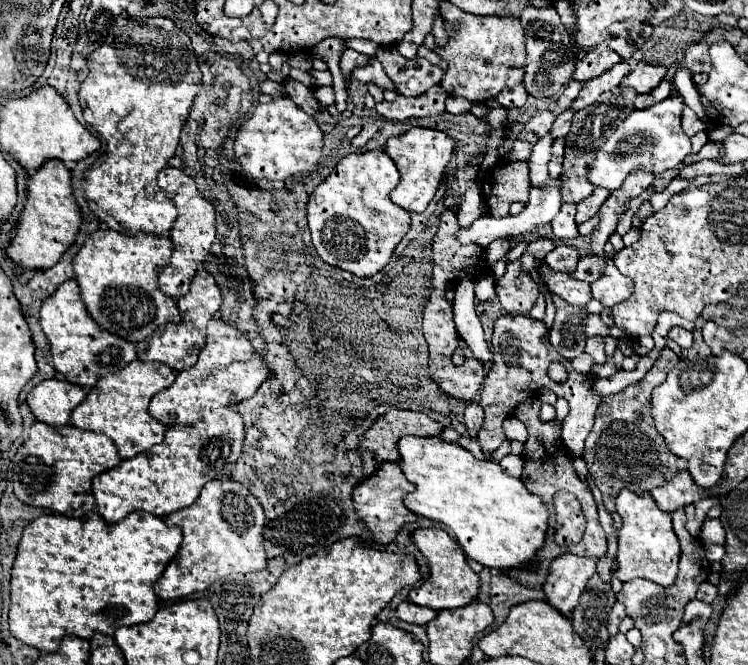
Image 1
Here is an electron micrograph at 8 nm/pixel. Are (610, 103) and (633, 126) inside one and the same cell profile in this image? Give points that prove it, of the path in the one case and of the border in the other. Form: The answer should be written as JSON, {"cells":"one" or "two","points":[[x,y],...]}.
{"cells":"two","points":[[594,187],[590,185],[589,181],[586,181],[586,173],[590,163],[593,162],[603,144],[625,121],[625,118],[636,109]]}

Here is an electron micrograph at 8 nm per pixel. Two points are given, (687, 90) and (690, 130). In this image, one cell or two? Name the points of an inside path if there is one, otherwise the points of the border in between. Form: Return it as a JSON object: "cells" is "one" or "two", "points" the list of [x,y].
{"cells":"two","points":[[686,105],[690,106],[690,109],[693,110],[693,112],[695,112],[697,116],[700,116],[704,121],[707,122]]}

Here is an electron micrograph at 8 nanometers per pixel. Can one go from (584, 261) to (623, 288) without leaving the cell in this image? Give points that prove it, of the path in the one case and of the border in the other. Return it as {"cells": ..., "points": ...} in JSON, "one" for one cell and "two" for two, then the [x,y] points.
{"cells":"two","points":[[590,285],[593,282],[599,280],[599,278],[603,277],[603,274],[605,273],[605,266],[608,262],[608,259]]}

